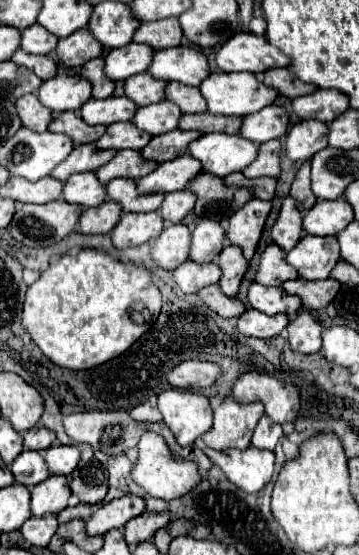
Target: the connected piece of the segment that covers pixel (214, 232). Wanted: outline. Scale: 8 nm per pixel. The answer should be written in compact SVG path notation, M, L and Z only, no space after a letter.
M202 218L192 232L190 260L194 262L214 262L222 252L226 240L226 228L210 218Z

